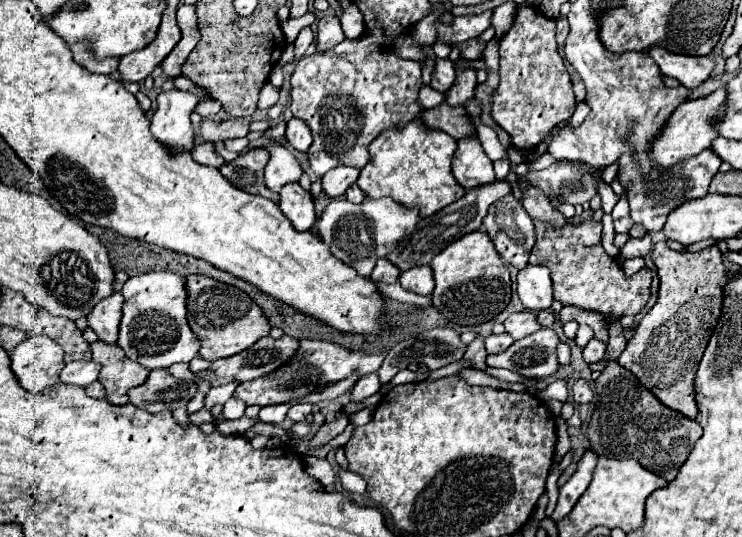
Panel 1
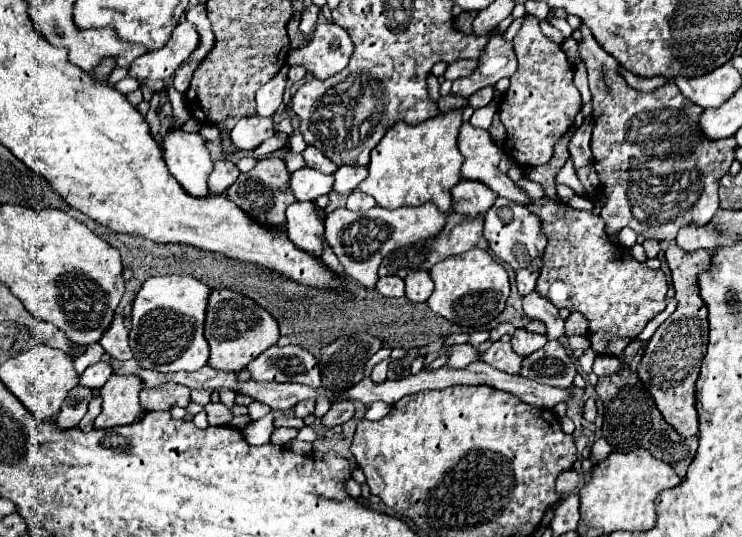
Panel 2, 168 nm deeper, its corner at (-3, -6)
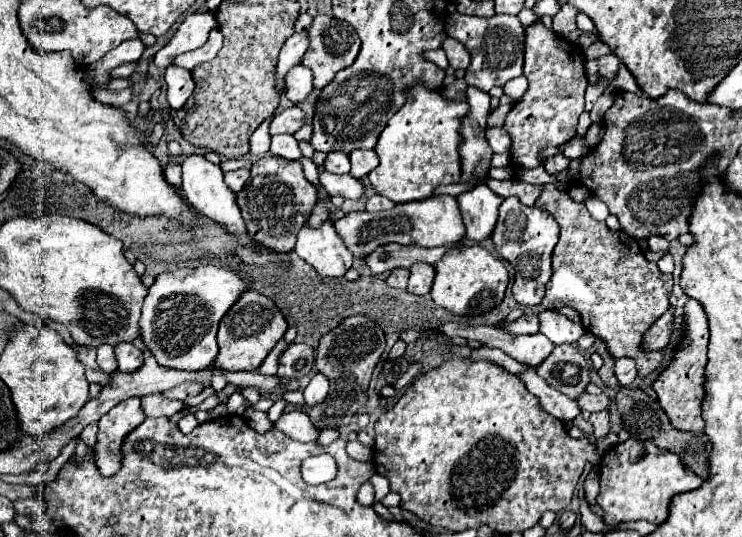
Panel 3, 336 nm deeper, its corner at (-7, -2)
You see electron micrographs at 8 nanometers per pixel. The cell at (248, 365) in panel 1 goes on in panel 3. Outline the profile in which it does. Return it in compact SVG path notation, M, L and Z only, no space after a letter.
M289 344L279 356L277 374L285 380L299 380L313 370L315 350L307 344Z

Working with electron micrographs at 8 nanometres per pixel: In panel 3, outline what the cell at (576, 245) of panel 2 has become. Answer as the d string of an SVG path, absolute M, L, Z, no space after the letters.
M545 184L535 206L547 210L557 220L561 234L553 250L553 276L547 282L543 308L569 306L581 314L587 332L607 344L613 358L633 358L639 376L663 368L663 352L645 352L641 348L643 332L669 310L673 276L663 274L655 262L649 262L637 240L623 230L611 232L605 222L591 218L585 202L573 202L565 190Z

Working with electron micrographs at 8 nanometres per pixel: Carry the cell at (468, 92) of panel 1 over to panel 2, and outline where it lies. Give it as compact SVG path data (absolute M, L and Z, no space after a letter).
M455 60L447 66L447 72L445 72L445 80L457 80L457 78L463 78L467 74L471 74L471 70L475 70L477 66L477 60Z

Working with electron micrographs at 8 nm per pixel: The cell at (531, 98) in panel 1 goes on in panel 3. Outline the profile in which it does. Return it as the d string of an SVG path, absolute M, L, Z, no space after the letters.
M533 22L531 26L525 26L525 66L523 66L523 74L529 80L529 88L523 94L523 98L515 104L515 108L507 114L507 120L505 120L505 130L509 132L509 136L513 140L511 158L513 158L515 164L519 164L523 168L541 166L543 164L541 150L545 146L561 146L561 144L565 144L573 138L575 128L577 128L577 118L585 108L585 100L583 100L585 70L583 70L583 64L577 66L575 56L577 56L575 44L571 44L563 36L555 36L555 32L549 30L547 26L543 26L543 22Z

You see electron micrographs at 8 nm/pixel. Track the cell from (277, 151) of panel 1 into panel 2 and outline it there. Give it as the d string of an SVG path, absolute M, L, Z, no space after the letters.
M301 168L291 172L291 190L297 200L315 202L319 196L327 196L333 190L333 176L325 176L319 170Z

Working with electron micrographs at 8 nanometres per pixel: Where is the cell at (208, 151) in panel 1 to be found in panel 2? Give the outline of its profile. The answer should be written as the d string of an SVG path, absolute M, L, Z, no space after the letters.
M231 160L215 162L215 170L211 172L211 178L209 178L211 194L225 194L231 182L237 180L237 176L239 176L239 170Z

